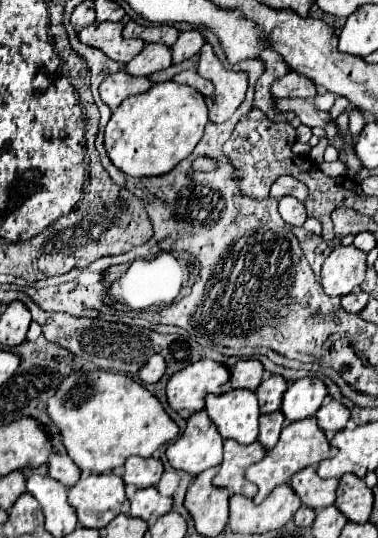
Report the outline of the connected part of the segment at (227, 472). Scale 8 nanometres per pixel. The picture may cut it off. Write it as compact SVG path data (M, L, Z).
M227 439L223 443L223 463L219 467L219 473L213 479L215 487L221 489L229 489L235 495L243 495L243 497L255 497L255 485L247 483L247 479L243 479L243 471L261 461L265 457L263 447L259 447L259 443L251 443L251 445L241 445L235 443L231 439Z

